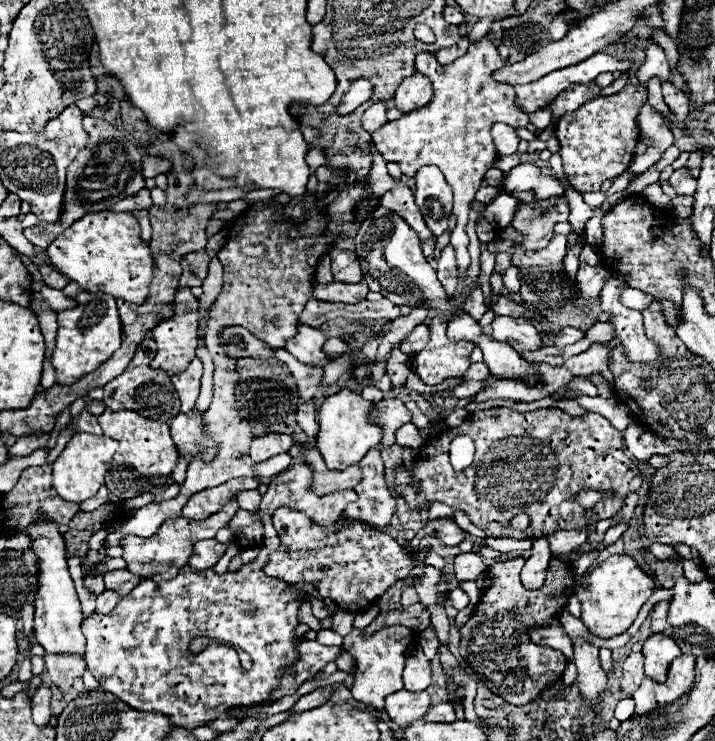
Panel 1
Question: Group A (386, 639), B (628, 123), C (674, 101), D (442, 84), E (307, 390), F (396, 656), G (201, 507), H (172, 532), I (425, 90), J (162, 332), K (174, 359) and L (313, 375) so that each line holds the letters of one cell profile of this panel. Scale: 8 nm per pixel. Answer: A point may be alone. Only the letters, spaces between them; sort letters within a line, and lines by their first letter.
A F
B
C
D
E L
G
H
I
J K

